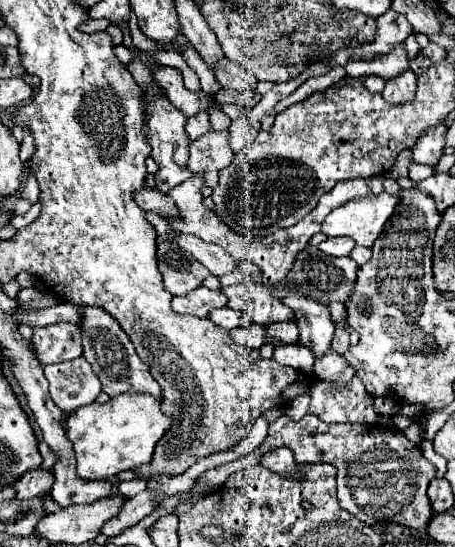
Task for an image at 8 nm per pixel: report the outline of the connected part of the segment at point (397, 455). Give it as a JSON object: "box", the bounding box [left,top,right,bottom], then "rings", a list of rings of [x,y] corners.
{"box":[195,413,437,531],"rings":[[[307,413],[301,421],[291,421],[289,417],[279,417],[269,425],[269,435],[261,443],[261,449],[255,449],[241,459],[209,469],[201,473],[195,485],[203,485],[203,489],[215,489],[227,481],[229,475],[251,469],[259,463],[263,451],[287,445],[297,463],[331,463],[337,467],[337,497],[345,511],[355,515],[367,525],[393,521],[409,525],[417,531],[425,531],[431,517],[431,501],[427,497],[427,485],[435,477],[437,469],[429,463],[419,445],[411,443],[401,431],[385,429],[379,425],[359,425],[359,423],[325,423],[319,417]]]}

